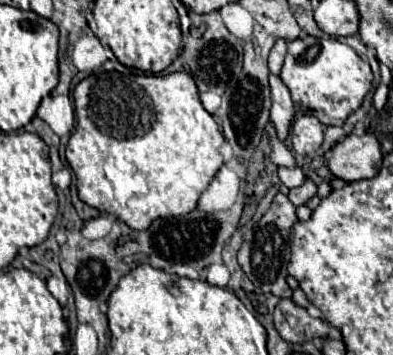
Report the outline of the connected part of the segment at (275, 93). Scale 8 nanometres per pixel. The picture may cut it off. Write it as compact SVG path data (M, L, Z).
M271 75L269 83L271 83L271 99L273 99L271 121L275 125L277 139L285 141L289 137L289 129L291 129L291 121L293 121L293 101L291 101L289 89L283 85L283 81L279 77Z

